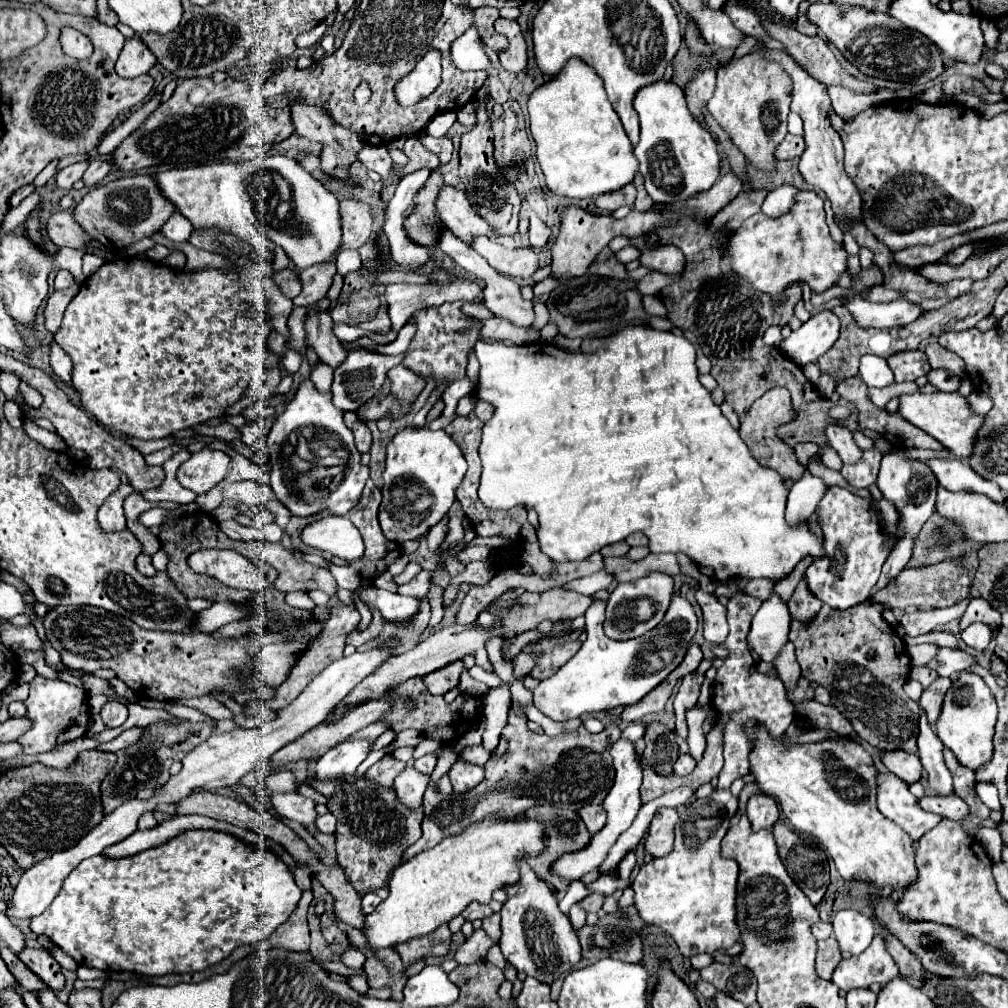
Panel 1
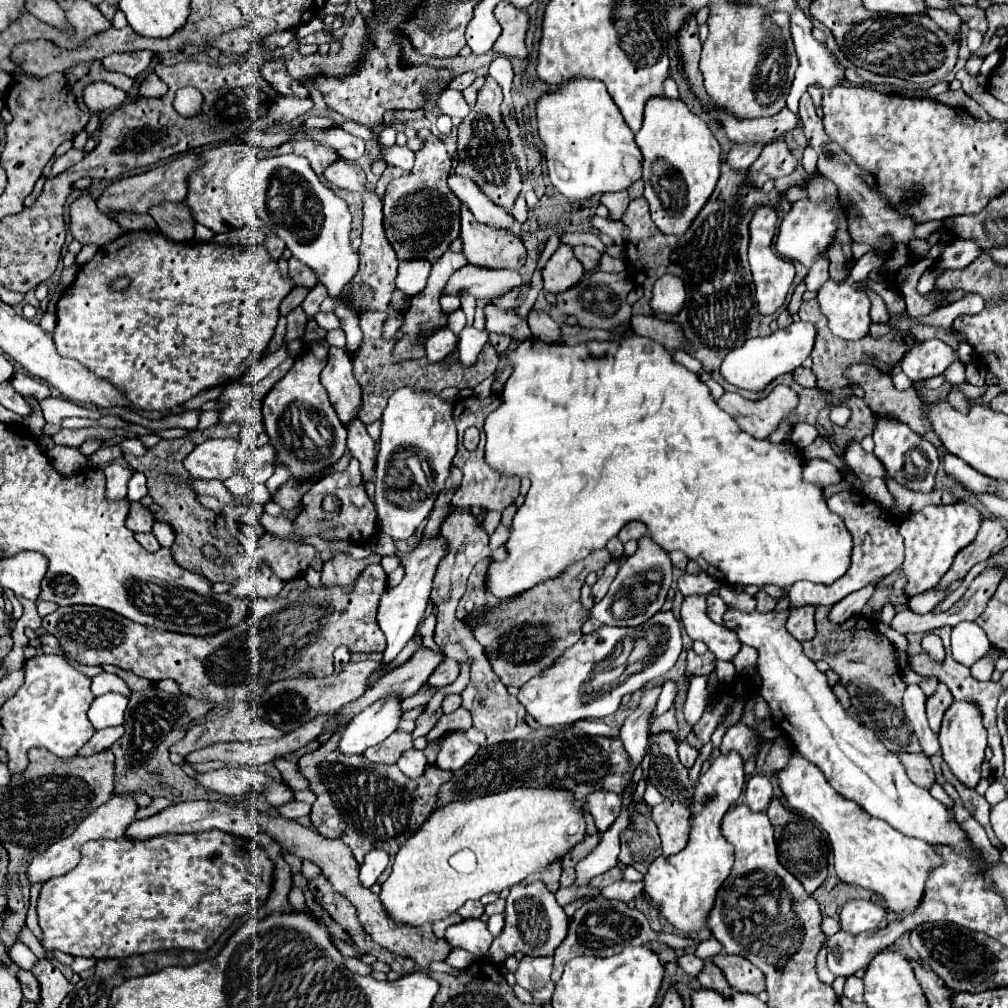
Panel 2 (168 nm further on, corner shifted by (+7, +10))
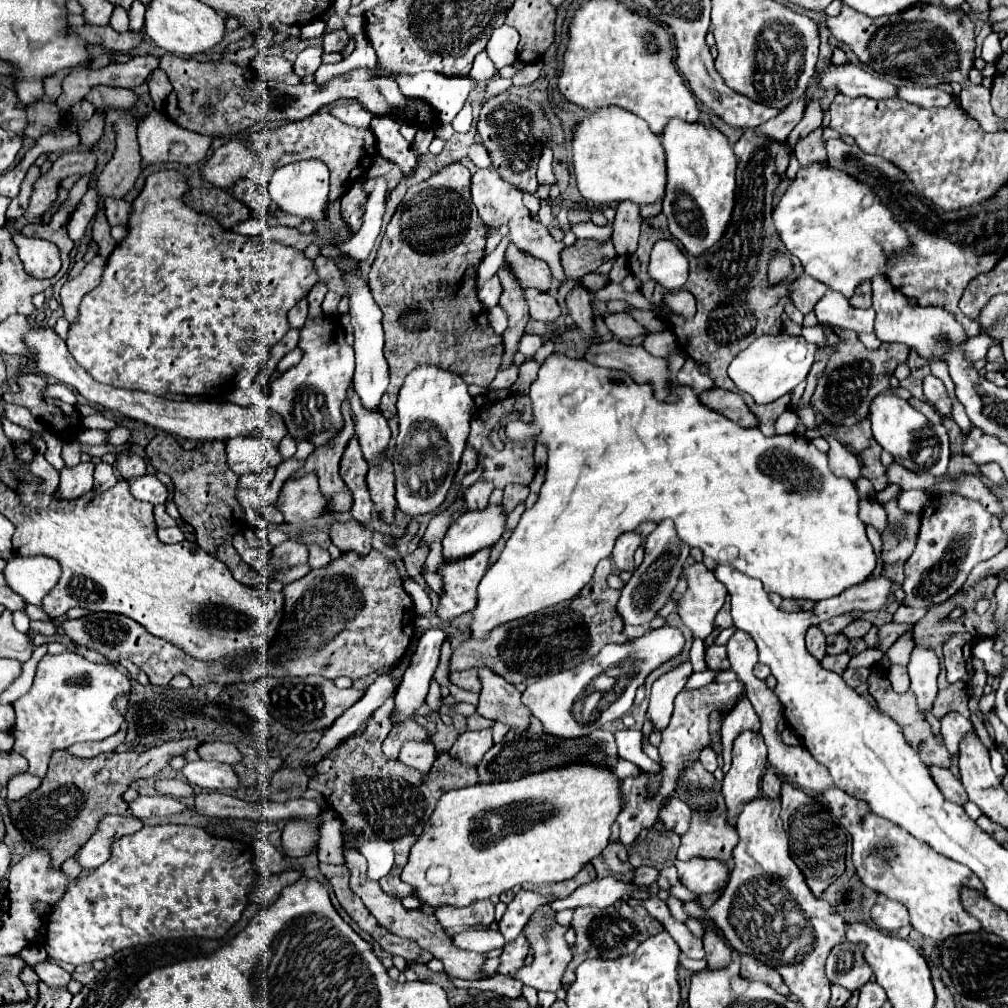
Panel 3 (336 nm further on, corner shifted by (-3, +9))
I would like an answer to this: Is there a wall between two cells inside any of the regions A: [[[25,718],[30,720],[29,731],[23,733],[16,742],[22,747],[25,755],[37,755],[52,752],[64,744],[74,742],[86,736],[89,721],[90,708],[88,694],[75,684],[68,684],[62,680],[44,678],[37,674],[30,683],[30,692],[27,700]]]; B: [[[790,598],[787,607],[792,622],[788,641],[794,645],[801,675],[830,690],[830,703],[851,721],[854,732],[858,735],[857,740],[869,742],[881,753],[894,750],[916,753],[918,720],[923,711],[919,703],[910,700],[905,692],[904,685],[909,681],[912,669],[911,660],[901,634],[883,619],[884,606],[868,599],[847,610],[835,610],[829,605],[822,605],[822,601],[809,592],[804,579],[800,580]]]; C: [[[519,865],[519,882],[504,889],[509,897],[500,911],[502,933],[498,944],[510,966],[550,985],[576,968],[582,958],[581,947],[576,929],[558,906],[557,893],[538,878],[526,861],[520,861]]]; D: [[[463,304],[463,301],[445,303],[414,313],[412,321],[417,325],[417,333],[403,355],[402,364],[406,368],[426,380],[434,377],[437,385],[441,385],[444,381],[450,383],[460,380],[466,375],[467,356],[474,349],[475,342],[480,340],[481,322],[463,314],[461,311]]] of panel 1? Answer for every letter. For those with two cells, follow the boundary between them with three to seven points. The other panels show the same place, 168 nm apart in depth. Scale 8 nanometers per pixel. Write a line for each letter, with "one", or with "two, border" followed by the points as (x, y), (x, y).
A: one
B: two, border (822, 605), (817, 614), (808, 622), (792, 620)
C: one
D: one

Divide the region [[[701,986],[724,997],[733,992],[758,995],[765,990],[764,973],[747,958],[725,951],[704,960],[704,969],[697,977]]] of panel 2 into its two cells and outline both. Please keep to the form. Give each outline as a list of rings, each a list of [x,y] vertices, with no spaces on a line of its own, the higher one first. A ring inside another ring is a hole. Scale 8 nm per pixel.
[[[721,951],[712,956],[711,962],[722,970],[733,992],[758,995],[765,990],[764,973],[747,958]]]
[[[710,958],[704,960],[704,969],[698,974],[697,980],[704,989],[714,990],[724,997],[731,997],[731,994],[733,994],[722,970],[719,970]]]

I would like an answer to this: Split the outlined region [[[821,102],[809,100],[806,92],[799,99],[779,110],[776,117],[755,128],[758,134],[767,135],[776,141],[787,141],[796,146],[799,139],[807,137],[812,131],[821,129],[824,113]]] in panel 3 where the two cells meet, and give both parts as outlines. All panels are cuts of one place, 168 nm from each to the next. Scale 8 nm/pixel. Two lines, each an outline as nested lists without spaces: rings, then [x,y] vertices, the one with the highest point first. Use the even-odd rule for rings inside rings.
[[[804,92],[804,94],[800,95],[799,99],[789,103],[788,107],[779,110],[776,117],[755,128],[756,132],[772,137],[776,141],[787,141],[792,129],[802,120],[808,103],[809,96]]]
[[[809,100],[802,120],[792,129],[788,136],[787,143],[789,143],[789,146],[796,146],[799,139],[807,137],[812,131],[821,129],[822,119],[825,115],[822,110],[823,108],[820,101]]]

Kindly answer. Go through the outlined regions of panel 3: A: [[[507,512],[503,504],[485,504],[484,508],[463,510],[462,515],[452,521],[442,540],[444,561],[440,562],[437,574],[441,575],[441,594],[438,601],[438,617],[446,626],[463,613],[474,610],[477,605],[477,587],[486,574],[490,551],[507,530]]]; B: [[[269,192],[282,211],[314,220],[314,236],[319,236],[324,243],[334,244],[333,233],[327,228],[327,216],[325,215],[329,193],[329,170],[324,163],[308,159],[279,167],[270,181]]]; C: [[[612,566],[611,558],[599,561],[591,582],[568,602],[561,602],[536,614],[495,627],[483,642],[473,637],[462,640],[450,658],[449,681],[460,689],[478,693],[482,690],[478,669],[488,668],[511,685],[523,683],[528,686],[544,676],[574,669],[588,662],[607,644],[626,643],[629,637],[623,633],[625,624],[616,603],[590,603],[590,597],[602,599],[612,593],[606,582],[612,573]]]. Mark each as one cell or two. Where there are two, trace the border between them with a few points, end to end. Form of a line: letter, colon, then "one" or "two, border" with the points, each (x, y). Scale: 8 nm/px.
A: two, border (491, 547), (486, 546), (471, 554), (459, 555), (444, 560)
B: one
C: two, border (477, 669), (472, 667), (464, 670), (451, 670), (449, 672)

